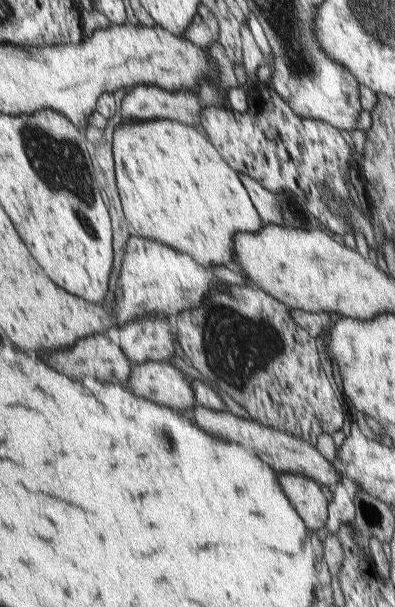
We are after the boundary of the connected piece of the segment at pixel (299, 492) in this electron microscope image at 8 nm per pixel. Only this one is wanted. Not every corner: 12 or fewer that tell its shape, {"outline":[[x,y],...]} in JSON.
{"outline":[[279,473],[309,531],[325,527],[327,497],[303,475]]}

